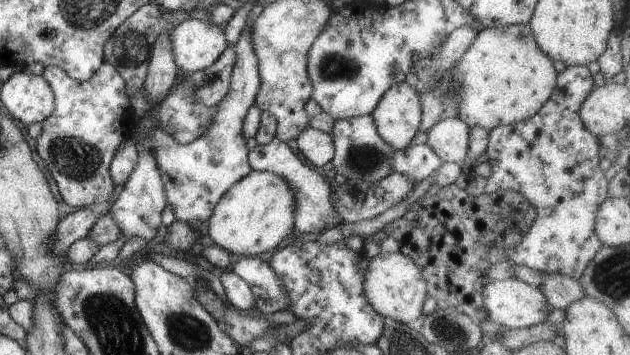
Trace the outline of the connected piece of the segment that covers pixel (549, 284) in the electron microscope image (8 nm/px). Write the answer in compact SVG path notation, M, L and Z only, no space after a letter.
M546 274L539 288L547 297L551 310L554 308L565 310L572 302L584 297L579 281L564 274Z

